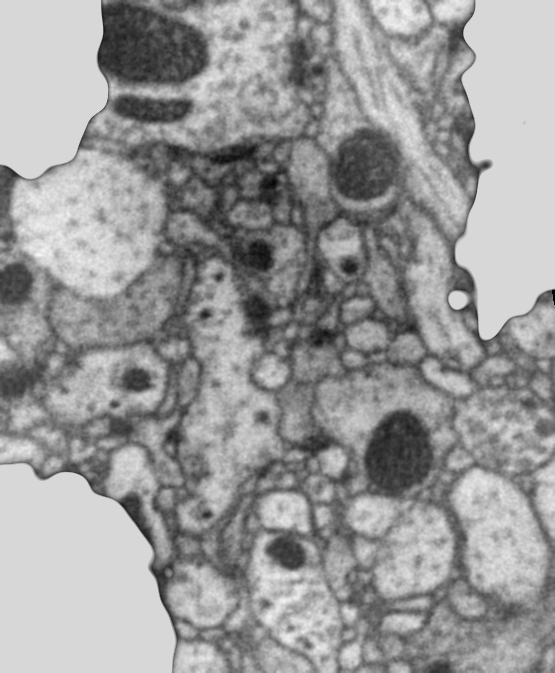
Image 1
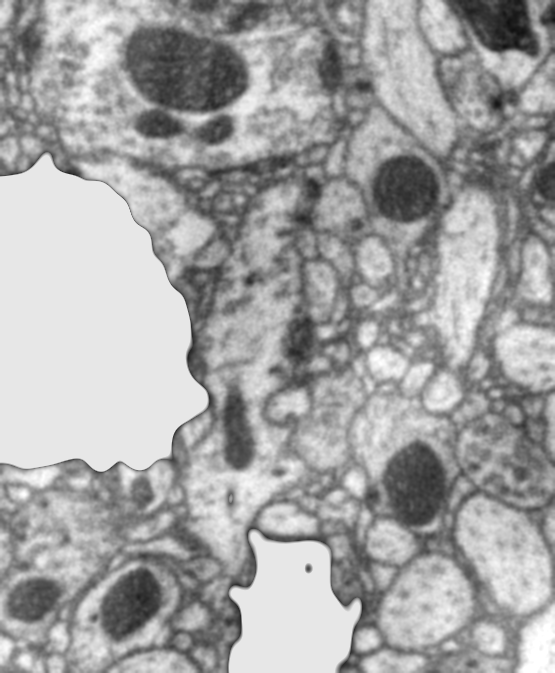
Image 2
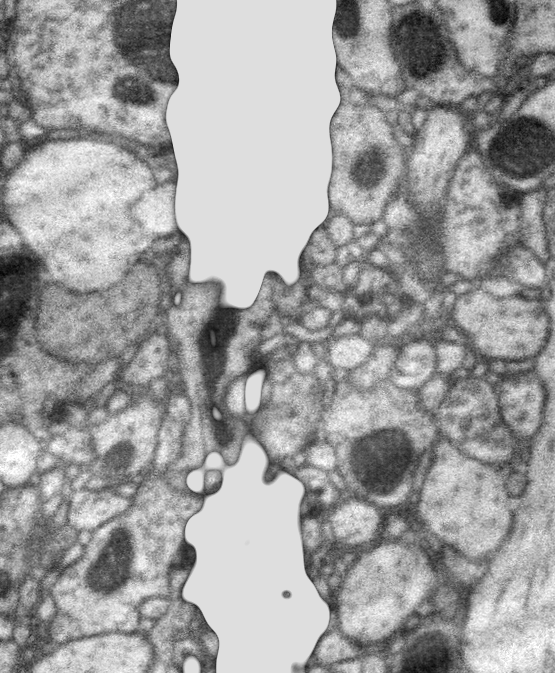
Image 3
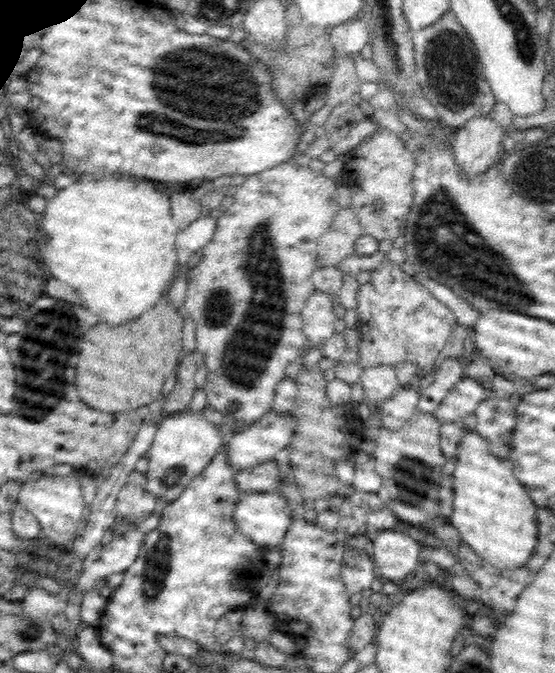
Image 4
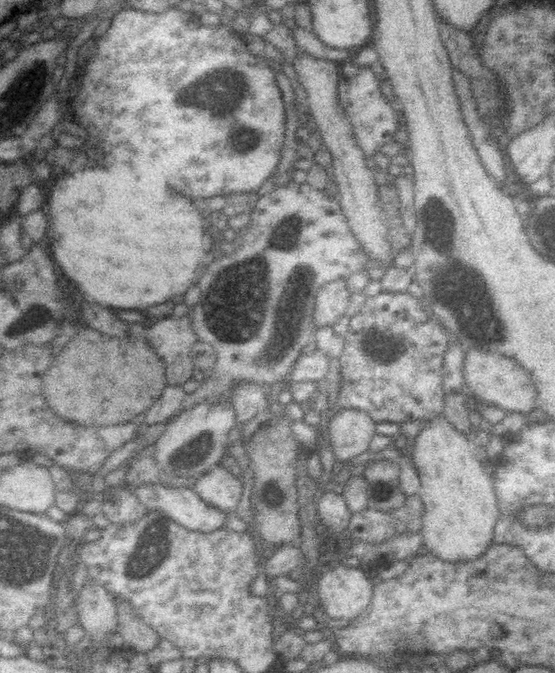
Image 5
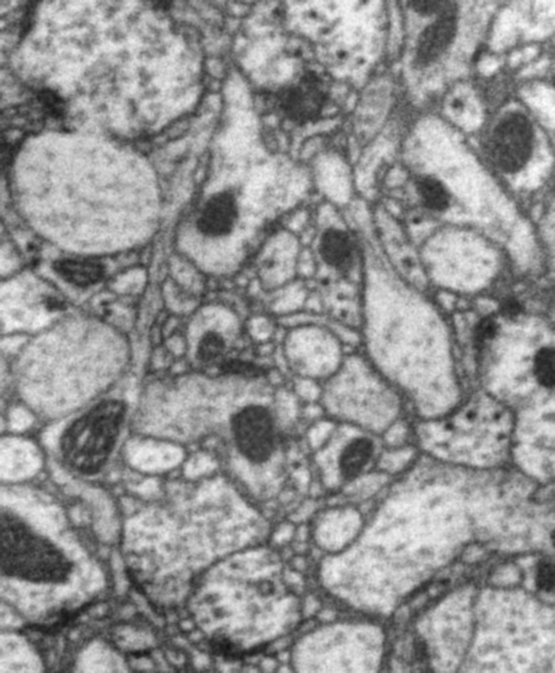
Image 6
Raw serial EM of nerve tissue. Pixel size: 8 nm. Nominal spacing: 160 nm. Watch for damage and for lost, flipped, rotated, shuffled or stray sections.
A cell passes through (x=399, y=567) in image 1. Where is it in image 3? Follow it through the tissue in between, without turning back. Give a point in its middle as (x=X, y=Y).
(x=386, y=585)

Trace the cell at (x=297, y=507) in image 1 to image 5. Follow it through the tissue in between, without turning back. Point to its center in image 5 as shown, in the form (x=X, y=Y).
(x=184, y=505)

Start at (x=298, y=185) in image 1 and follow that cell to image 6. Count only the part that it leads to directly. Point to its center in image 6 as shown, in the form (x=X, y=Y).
(x=276, y=263)

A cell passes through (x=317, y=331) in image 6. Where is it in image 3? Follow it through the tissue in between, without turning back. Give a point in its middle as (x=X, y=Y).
(x=350, y=353)

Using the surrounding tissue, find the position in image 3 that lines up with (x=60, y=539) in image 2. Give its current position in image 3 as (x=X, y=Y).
(x=32, y=517)

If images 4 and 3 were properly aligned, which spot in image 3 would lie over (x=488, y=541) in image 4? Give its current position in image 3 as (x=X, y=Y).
(x=452, y=518)

